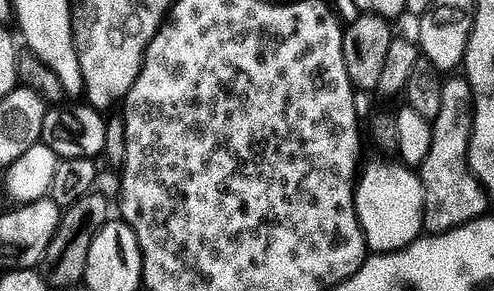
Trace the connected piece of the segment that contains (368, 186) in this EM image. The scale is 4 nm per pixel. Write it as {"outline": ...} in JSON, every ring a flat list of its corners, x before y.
{"outline":[[377,160,367,165,357,181,357,221,361,224,365,247,370,253,400,252,402,248,415,243,425,228,424,187,420,175,400,162,388,164,385,160]]}

